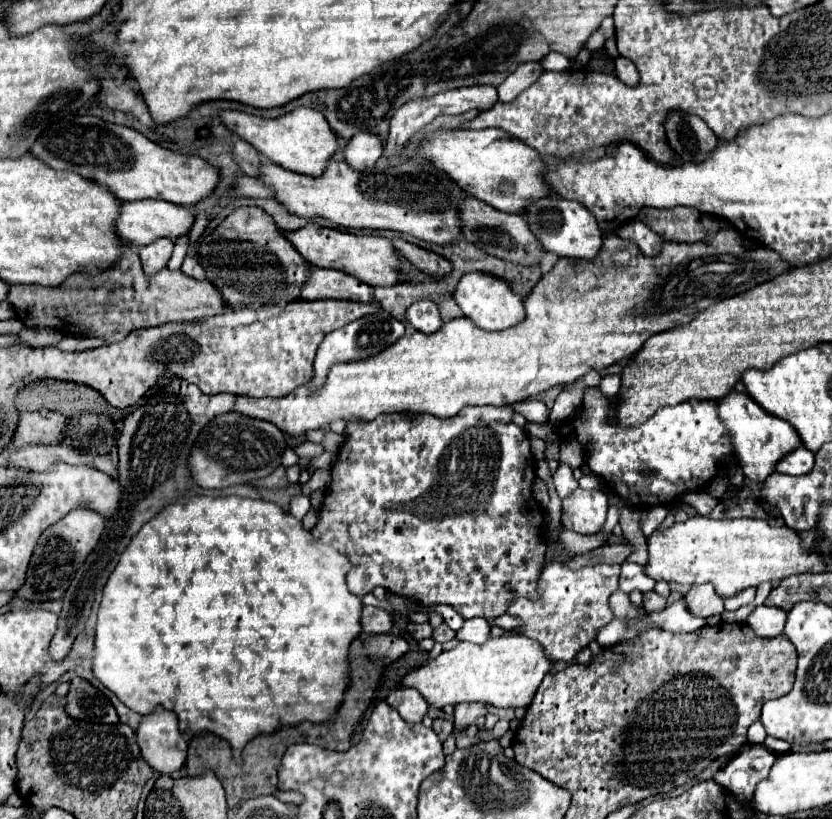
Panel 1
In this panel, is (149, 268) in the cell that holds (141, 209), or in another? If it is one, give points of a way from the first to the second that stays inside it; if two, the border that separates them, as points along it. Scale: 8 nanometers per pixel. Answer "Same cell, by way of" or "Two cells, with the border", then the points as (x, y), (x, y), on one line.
Two cells, with the border (138, 248), (142, 246), (147, 246), (152, 242), (158, 241), (158, 238), (170, 238), (170, 240), (172, 240), (172, 242), (175, 243)

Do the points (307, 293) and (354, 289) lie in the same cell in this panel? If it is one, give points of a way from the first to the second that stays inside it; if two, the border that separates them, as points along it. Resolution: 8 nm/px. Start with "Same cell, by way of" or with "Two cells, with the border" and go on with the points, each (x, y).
Same cell, by way of (330, 292)

